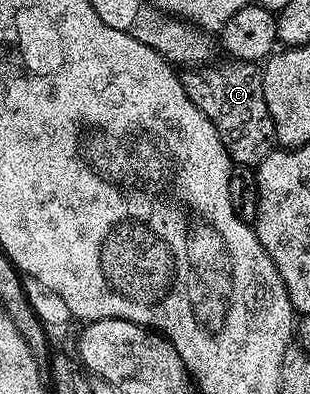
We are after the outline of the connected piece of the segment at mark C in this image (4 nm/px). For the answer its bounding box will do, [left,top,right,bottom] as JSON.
[182,61,276,168]

